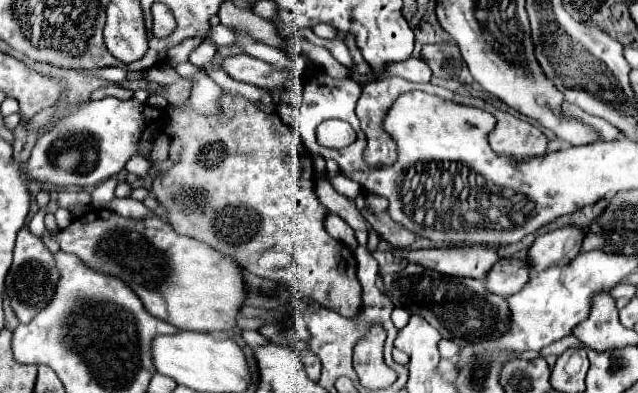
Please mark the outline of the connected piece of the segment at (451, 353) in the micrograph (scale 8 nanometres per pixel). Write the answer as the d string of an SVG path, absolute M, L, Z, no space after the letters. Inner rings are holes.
M441 339L438 343L438 350L441 356L440 361L454 358L458 362L460 347L454 343L454 341L450 341L450 339Z

